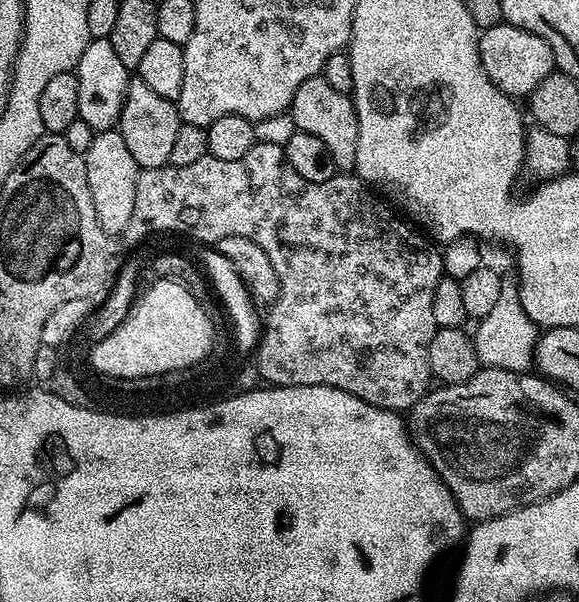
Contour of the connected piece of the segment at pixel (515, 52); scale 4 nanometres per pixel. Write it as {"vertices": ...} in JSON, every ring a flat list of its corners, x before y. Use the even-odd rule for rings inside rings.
{"vertices":[[500,23,490,26,479,33,480,61,482,70,486,70,486,78,498,86,507,96,527,98,556,68,556,59,550,46,538,34,530,34,530,30,522,30,513,24]]}

